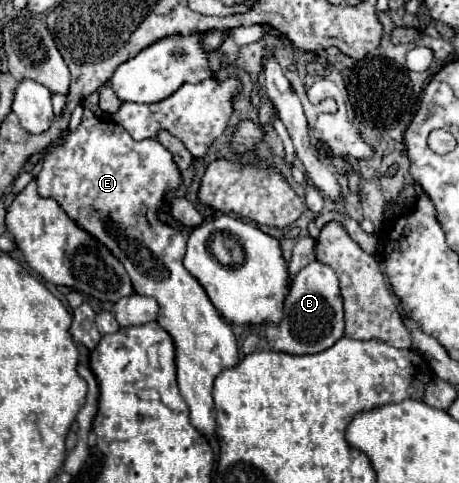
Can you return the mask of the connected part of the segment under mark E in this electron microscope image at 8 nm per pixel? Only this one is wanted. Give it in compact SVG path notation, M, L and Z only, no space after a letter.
M83 118L83 122L63 138L63 144L51 146L45 152L41 172L37 176L37 192L43 198L53 198L67 216L85 232L89 232L97 242L101 242L127 270L131 284L137 294L151 296L159 304L157 322L169 332L175 344L175 364L177 364L177 384L183 400L189 406L191 424L207 434L215 434L215 406L213 406L213 380L215 376L237 364L237 340L231 326L221 318L221 314L211 304L209 296L201 284L183 268L185 254L185 236L161 222L159 208L167 190L173 190L179 184L179 170L173 162L173 156L153 138L135 142L127 130L115 122L101 122L99 118Z

